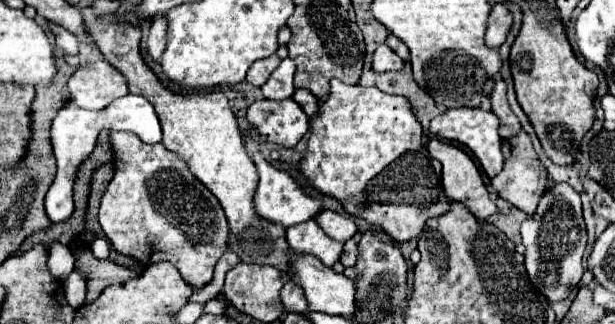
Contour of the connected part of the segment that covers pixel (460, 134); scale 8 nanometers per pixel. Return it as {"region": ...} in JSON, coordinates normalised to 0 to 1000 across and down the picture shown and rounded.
{"region":[[[735,333],[725,352],[709,358],[699,377],[699,407],[709,426],[722,426],[722,432],[735,432],[735,438],[748,438],[748,444],[761,451],[771,469],[771,481],[780,494],[787,531],[797,549],[803,549],[807,537],[816,531],[816,512],[820,512],[820,481],[816,481],[816,463],[813,463],[816,426],[810,414],[810,389],[813,389],[813,370],[807,364],[803,346],[787,346],[784,333],[774,333],[774,340]]]}

